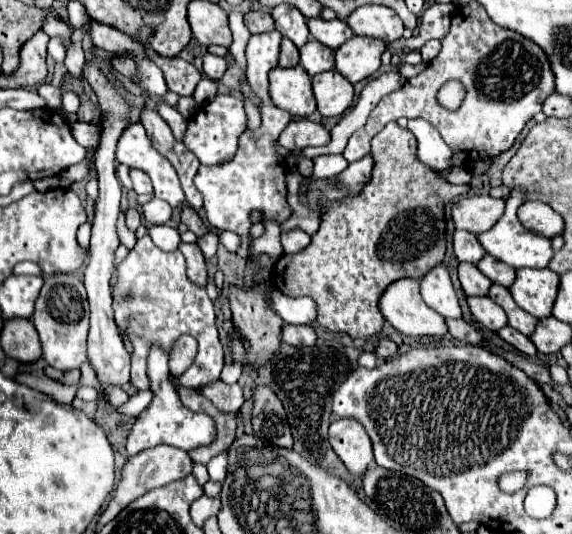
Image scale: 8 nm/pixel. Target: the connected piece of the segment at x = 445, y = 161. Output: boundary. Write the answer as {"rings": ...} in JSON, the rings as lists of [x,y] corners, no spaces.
{"rings":[[[412,119],[408,121],[408,129],[414,133],[418,139],[418,151],[416,157],[424,165],[428,165],[434,171],[444,171],[452,167],[452,151],[450,147],[442,141],[440,133],[424,119]]]}

